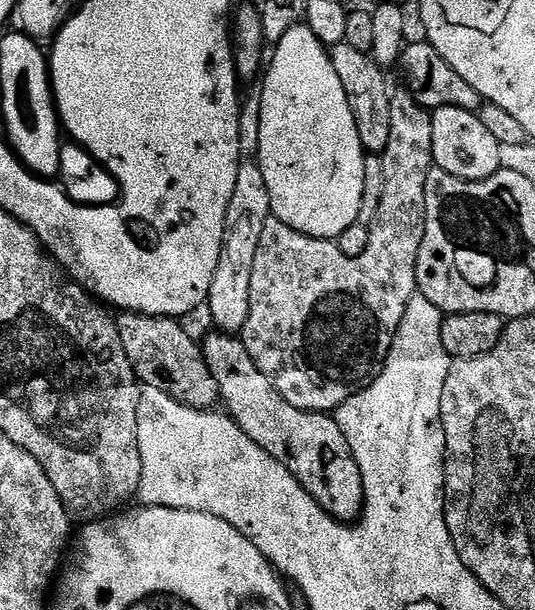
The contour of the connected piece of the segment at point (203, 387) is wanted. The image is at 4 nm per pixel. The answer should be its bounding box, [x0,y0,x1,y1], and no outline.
[115,311,220,409]

